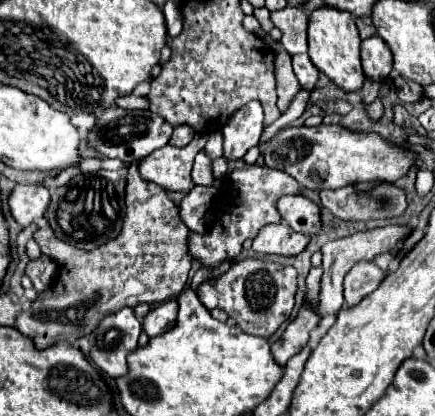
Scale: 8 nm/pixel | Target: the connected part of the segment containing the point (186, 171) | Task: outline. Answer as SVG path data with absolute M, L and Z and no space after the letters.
M196 133L193 140L184 148L162 146L154 150L150 156L142 158L138 168L140 176L146 182L154 182L164 190L182 190L190 192L194 188L191 170L194 158L208 141L207 134Z

